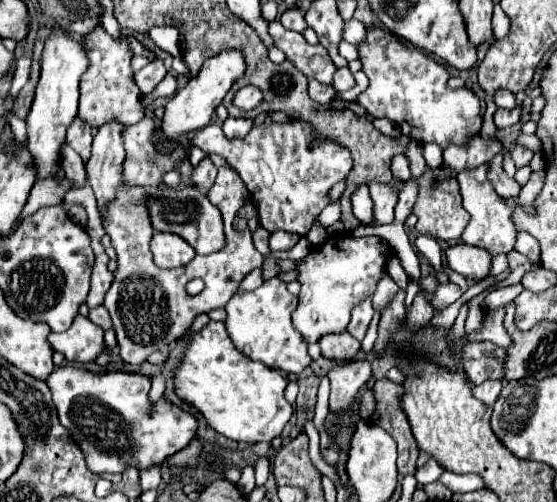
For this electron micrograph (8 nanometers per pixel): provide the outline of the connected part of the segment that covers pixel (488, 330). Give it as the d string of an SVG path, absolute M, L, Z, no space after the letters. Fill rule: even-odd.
M498 308L494 312L484 312L484 328L476 334L470 334L470 340L490 340L496 346L506 348L506 344L510 342L510 336L506 334L502 320L504 320L504 308Z

